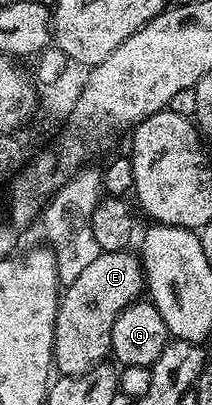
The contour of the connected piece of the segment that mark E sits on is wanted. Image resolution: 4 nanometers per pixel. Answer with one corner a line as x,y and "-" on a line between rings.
125,249
122,251
100,251
98,255
93,257
90,265
83,269
82,273
78,275
72,282
63,288
60,296
60,302
56,308
56,324
54,325
54,337
52,338
52,358
54,360
54,367
60,375
71,375
73,377
84,377
89,374
88,371
95,365
96,359
100,359
103,355
107,356
112,349
112,326
114,321
118,321
118,317
125,311
131,303
137,302
141,298
142,292
145,290
144,267
141,263
141,256
134,253
131,255
131,250

